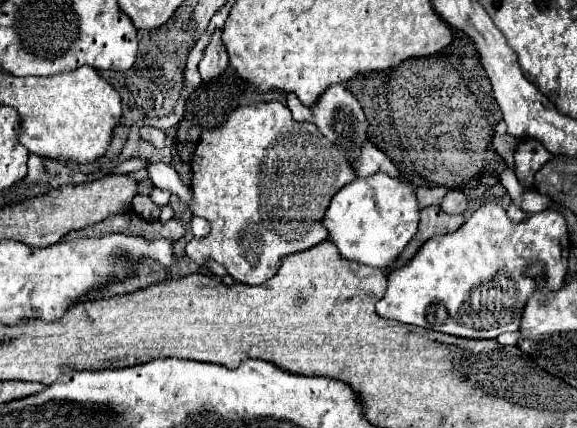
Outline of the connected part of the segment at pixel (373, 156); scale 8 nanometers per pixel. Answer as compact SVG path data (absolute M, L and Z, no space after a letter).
M366 143L364 145L364 151L362 151L362 157L360 157L360 163L356 163L356 175L358 177L368 177L368 175L374 175L374 173L386 173L390 177L396 177L400 179L400 171L398 167L390 161L388 155L384 155L380 149L376 149L372 143Z

